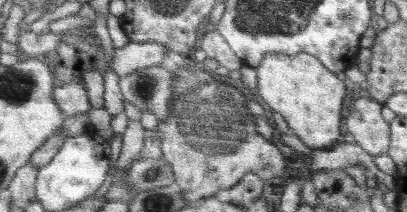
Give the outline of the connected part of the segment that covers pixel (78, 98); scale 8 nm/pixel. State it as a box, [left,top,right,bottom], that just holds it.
[55,77,91,116]

